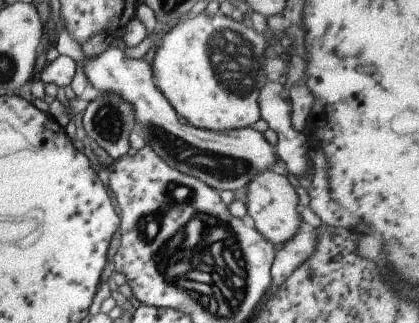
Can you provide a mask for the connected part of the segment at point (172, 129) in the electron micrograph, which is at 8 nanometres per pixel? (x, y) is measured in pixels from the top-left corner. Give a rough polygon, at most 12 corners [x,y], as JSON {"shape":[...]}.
{"shape":[[114,42],[83,70],[135,112],[145,144],[220,192],[281,159],[252,127],[183,124],[151,63]]}

